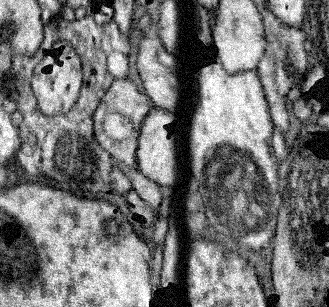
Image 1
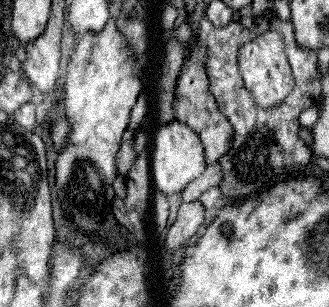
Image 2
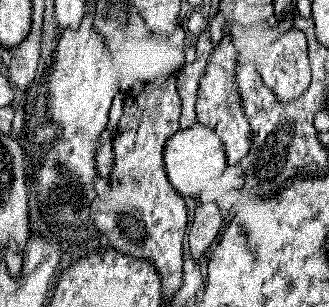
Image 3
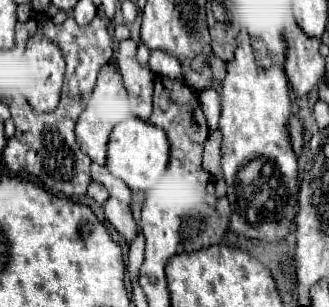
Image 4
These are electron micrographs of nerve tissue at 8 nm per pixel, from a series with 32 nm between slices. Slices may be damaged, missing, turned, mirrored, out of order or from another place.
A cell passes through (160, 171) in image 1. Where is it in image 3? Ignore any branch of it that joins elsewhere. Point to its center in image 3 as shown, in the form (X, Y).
(194, 157)

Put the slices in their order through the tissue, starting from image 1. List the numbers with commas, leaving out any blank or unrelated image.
1, 4, 2, 3

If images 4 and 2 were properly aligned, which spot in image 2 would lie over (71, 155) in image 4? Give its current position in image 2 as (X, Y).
(238, 156)

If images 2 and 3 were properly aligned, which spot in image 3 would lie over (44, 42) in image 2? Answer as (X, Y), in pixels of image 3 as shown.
(28, 42)

